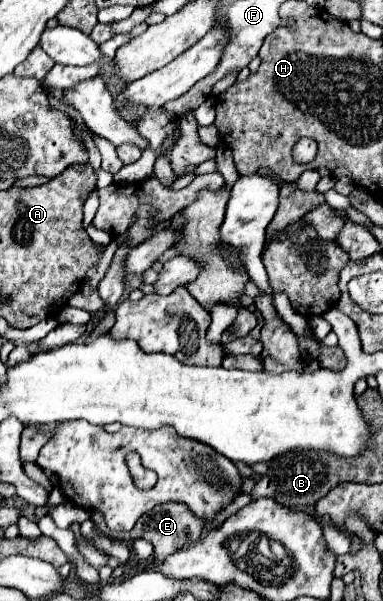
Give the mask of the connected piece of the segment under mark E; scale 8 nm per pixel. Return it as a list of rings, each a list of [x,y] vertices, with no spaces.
[[[161,503],[157,507],[153,507],[151,511],[147,511],[145,515],[141,515],[141,519],[135,523],[135,527],[129,531],[129,533],[115,533],[111,531],[107,525],[105,525],[105,519],[101,515],[101,511],[91,511],[91,521],[95,523],[95,527],[107,535],[107,537],[113,537],[113,539],[127,539],[127,541],[133,541],[133,539],[147,539],[155,545],[155,553],[153,553],[153,561],[157,559],[165,559],[165,555],[177,551],[177,547],[185,547],[185,543],[191,543],[193,539],[199,539],[203,535],[203,519],[199,519],[197,515],[191,513],[189,507],[185,507],[183,503]]]

